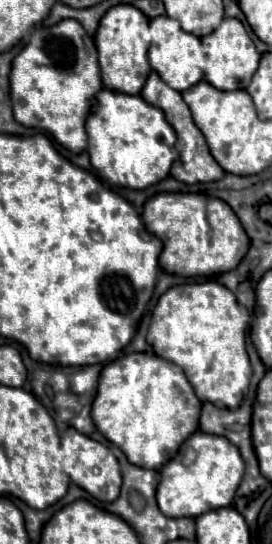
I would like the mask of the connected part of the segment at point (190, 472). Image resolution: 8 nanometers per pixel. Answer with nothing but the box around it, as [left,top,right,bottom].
[156,432,244,518]

